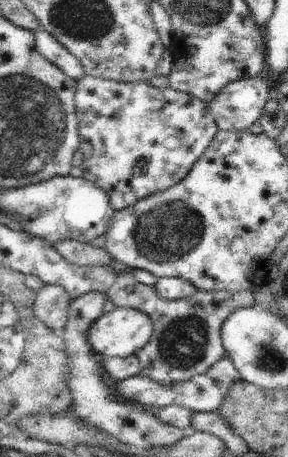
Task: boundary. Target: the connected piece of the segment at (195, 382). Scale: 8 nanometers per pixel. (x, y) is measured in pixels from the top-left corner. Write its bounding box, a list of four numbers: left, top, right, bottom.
[113,355,241,412]

